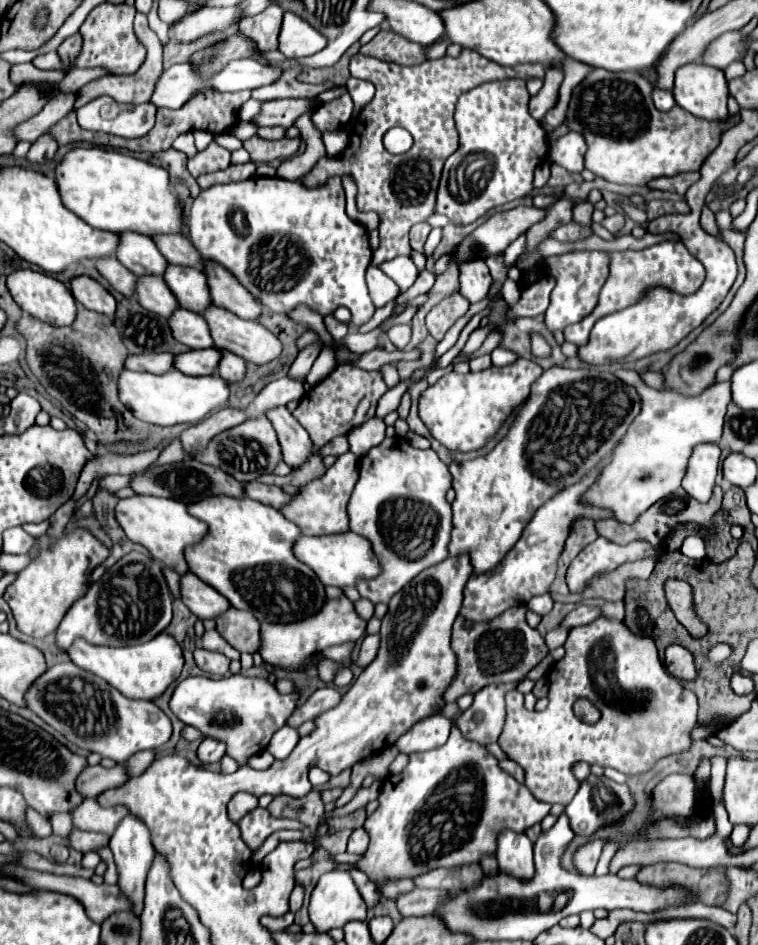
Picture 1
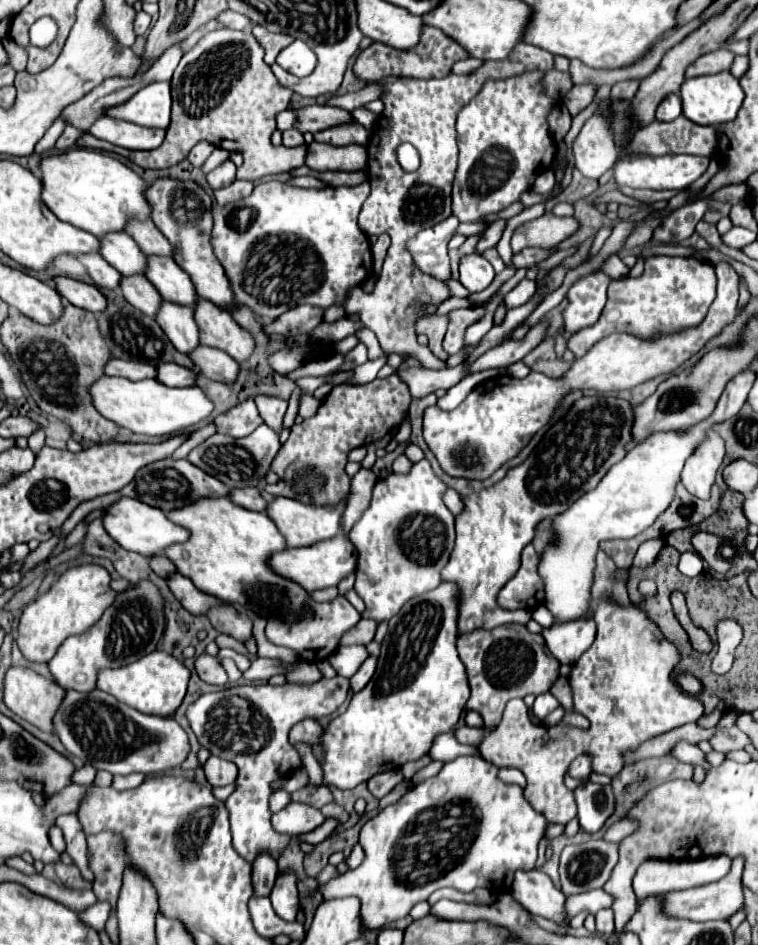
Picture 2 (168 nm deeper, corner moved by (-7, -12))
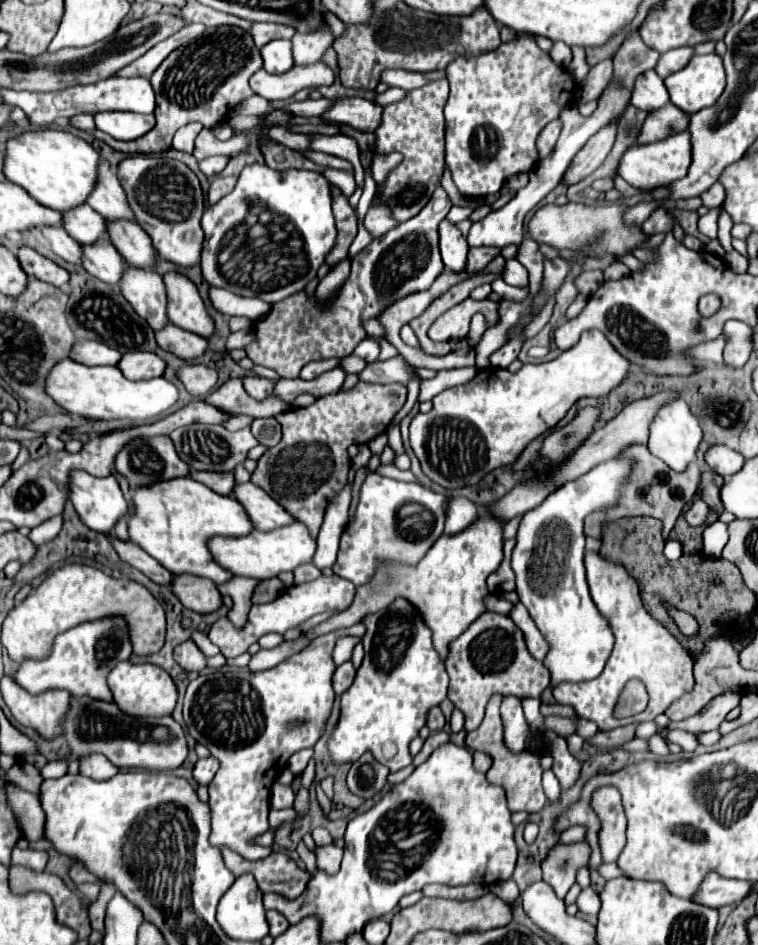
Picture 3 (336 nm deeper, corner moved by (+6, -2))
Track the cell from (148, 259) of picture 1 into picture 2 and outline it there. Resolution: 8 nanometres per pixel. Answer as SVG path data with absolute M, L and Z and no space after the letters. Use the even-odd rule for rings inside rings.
M107 233L99 239L99 253L121 275L145 273L145 253L127 233Z

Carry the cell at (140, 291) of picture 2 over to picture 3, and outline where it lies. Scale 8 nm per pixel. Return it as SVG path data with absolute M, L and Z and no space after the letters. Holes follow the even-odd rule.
M104 239L84 247L84 269L104 283L118 285L122 281L122 273L126 271L126 261L118 249Z

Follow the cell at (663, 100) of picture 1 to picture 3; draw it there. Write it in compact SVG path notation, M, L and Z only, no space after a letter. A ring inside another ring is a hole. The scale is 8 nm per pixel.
M646 71L636 79L634 89L632 89L632 99L630 99L630 103L636 109L650 113L650 111L664 107L668 101L670 101L670 97L668 97L666 85L658 77L656 71Z

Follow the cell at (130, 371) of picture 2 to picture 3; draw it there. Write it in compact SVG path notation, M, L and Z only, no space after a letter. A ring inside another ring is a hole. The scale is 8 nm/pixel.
M76 341L70 351L70 359L84 365L118 365L122 355L98 341Z

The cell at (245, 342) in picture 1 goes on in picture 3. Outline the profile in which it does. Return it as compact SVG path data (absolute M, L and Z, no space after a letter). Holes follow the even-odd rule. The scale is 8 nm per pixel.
M166 273L166 295L168 295L168 319L172 325L198 333L200 337L212 337L216 325L208 313L196 285L180 273Z

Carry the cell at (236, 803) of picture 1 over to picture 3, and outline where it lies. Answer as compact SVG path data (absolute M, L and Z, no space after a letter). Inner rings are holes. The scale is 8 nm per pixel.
M356 623L316 637L306 649L262 673L244 669L238 673L234 669L224 673L224 669L218 669L190 681L184 697L184 721L190 735L206 745L220 761L220 769L208 785L212 845L224 845L248 861L270 855L270 847L254 843L258 835L268 831L270 787L286 767L288 757L300 749L312 747L324 731L324 723L334 703L332 673L336 665L332 661L332 649L338 637L362 637L364 631L364 623ZM292 719L304 719L304 725L292 731L286 729L286 723Z

